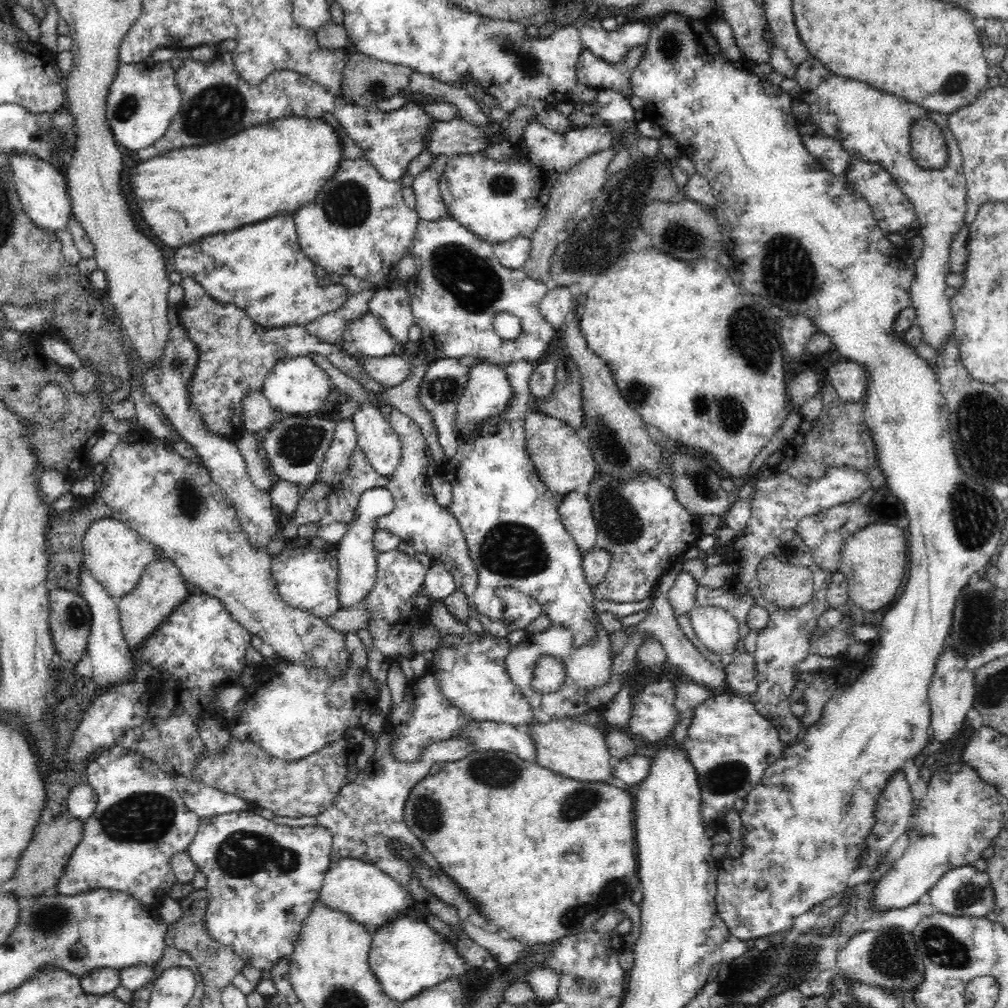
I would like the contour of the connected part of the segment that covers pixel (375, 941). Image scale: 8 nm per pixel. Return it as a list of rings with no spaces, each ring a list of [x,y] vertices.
[[[406,916],[393,920],[373,933],[368,962],[380,981],[382,991],[399,1003],[448,979],[469,980],[474,972],[455,944],[438,935],[426,921],[412,920]]]

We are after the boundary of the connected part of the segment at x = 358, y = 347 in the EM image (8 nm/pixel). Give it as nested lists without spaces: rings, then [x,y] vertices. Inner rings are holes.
[[[372,313],[360,316],[347,325],[340,347],[350,356],[376,358],[392,355],[396,340]]]

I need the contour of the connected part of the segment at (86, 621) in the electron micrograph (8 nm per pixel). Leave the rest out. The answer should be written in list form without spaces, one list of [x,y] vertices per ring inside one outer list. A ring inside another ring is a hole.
[[[64,588],[49,590],[49,625],[55,652],[76,666],[89,644],[92,613],[82,595]]]

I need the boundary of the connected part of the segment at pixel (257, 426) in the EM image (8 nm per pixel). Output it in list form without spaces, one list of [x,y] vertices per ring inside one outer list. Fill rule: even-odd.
[[[254,390],[242,400],[243,428],[250,432],[264,432],[279,419],[262,391]]]

